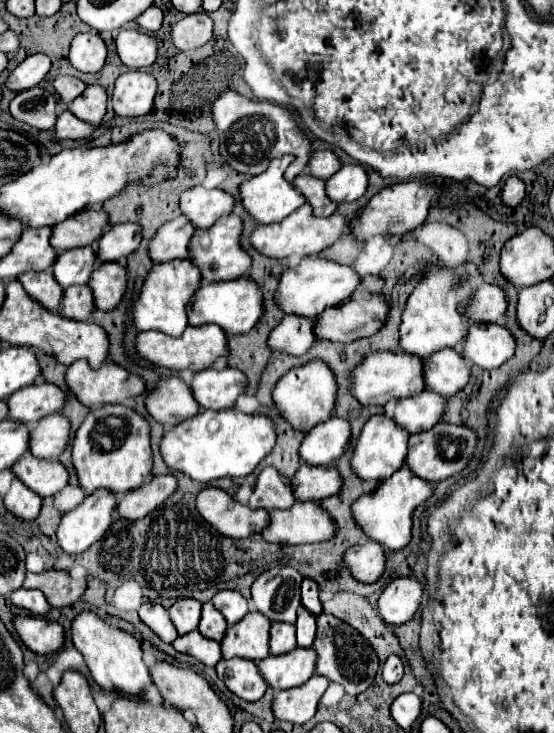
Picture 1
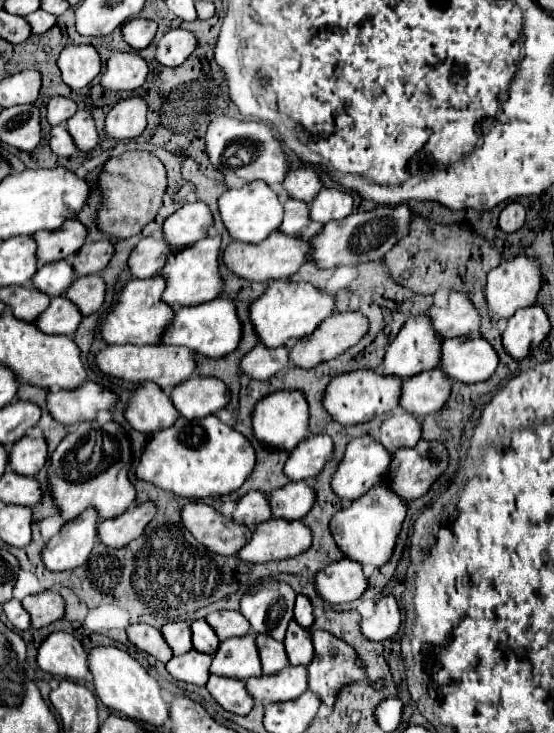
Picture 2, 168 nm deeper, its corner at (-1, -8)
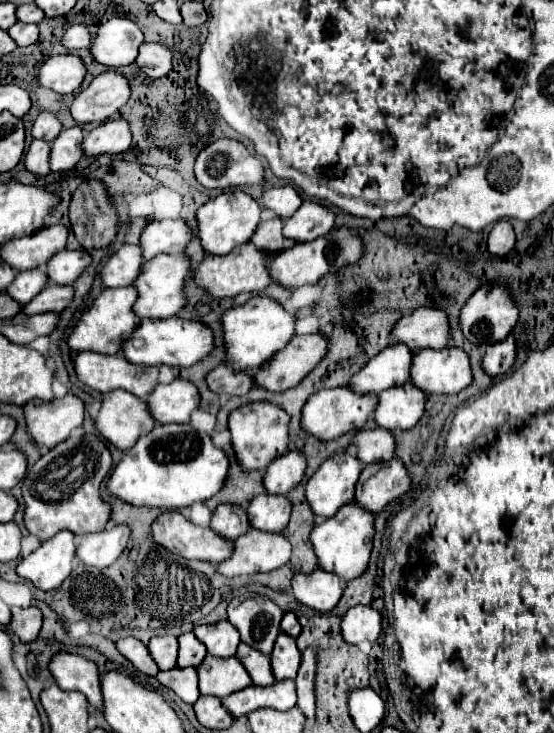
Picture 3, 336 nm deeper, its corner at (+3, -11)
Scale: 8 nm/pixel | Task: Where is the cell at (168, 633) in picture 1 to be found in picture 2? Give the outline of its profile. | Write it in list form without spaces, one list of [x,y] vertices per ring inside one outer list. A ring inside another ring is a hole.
[[[131,624],[127,628],[127,636],[137,648],[153,654],[163,664],[167,664],[169,658],[173,656],[171,648],[169,648],[169,644],[165,644],[165,638],[161,636],[161,632],[149,624]]]

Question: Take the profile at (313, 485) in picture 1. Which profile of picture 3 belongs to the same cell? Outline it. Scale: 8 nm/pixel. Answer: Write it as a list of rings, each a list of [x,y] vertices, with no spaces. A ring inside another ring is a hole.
[[[261,493],[245,507],[249,517],[249,525],[259,531],[279,533],[287,527],[291,517],[291,503],[283,495],[267,495]]]

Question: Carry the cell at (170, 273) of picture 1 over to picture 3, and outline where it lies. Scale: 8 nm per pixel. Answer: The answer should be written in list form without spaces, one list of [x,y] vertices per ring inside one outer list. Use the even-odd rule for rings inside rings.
[[[119,287],[119,289],[105,289],[95,297],[95,301],[81,313],[79,321],[75,323],[71,335],[67,337],[67,345],[71,351],[95,351],[103,355],[115,355],[121,351],[121,343],[131,335],[137,327],[137,317],[131,311],[133,303],[137,301],[135,287]]]

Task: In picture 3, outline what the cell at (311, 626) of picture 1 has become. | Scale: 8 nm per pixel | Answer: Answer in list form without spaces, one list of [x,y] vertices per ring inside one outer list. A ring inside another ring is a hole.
[[[281,633],[275,641],[275,647],[269,659],[271,659],[271,671],[275,681],[293,679],[301,663],[301,651],[297,649],[295,639],[289,639],[289,635]]]

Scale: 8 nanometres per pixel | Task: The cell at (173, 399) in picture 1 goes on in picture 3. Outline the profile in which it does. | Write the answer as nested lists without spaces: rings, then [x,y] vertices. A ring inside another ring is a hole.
[[[127,391],[103,395],[95,429],[109,445],[127,451],[141,435],[149,433],[153,425],[155,421],[139,397],[129,395]]]

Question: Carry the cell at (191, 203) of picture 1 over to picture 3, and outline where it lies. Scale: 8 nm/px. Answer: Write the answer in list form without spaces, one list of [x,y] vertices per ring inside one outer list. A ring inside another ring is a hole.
[[[165,219],[149,223],[139,239],[139,247],[145,259],[151,259],[159,253],[179,255],[185,251],[191,241],[191,231],[181,219]]]

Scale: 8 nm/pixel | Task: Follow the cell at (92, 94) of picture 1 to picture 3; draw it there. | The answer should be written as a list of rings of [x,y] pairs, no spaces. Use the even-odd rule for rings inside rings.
[[[71,127],[61,131],[61,135],[51,143],[51,155],[49,155],[51,173],[71,171],[83,157],[81,143],[83,143],[81,127]]]

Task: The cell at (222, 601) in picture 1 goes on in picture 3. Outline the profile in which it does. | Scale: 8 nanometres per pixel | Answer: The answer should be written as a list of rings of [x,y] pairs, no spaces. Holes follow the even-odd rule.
[[[219,621],[215,625],[199,625],[193,633],[213,657],[227,659],[233,657],[237,651],[239,631],[229,621]]]

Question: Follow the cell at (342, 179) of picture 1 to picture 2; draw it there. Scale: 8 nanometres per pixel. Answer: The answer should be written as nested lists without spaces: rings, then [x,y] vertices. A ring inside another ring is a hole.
[[[323,188],[317,198],[311,202],[309,216],[315,222],[327,224],[329,220],[341,220],[353,210],[353,196],[347,190]]]

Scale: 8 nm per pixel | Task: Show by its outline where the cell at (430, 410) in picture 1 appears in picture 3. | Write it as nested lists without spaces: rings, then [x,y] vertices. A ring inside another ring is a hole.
[[[375,427],[369,431],[357,431],[351,445],[357,447],[355,457],[361,459],[363,465],[377,463],[377,461],[389,461],[393,459],[393,451],[395,451],[393,435],[381,427]]]

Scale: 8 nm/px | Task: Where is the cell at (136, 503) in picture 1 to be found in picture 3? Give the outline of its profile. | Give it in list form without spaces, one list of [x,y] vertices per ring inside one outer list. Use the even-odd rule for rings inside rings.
[[[109,525],[99,533],[75,537],[75,543],[77,543],[75,555],[83,565],[97,567],[97,569],[109,567],[123,553],[129,535],[131,535],[129,527]]]

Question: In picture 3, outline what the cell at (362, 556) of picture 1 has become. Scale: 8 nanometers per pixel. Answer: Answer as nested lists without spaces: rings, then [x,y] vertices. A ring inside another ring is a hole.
[[[315,569],[313,573],[297,573],[291,579],[291,591],[299,603],[315,611],[327,613],[341,599],[343,581],[337,575]]]

